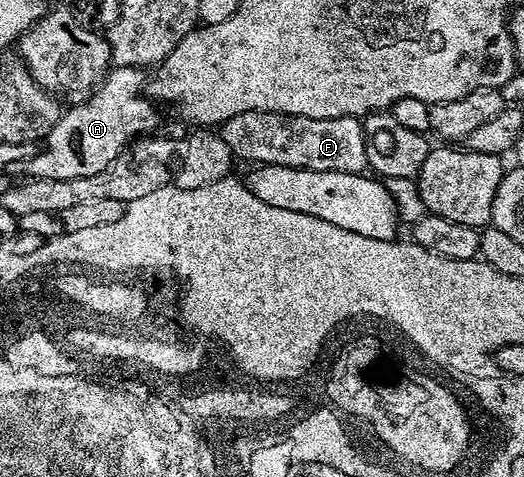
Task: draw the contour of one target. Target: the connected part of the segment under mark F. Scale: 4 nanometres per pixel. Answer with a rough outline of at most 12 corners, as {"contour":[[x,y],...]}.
{"contour":[[246,112],[218,133],[232,157],[350,176],[364,125]]}

